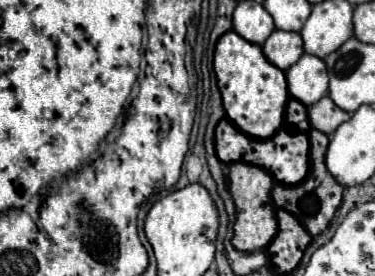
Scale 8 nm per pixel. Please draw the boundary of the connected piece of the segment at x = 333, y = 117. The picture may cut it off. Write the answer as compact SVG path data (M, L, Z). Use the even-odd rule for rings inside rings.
M329 97L319 99L319 103L313 103L309 107L309 123L313 129L331 135L341 123L345 123L351 115L345 111L339 111L339 107L335 107L335 103L331 103Z

